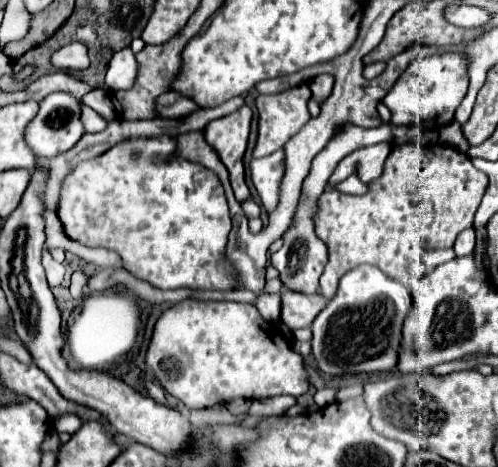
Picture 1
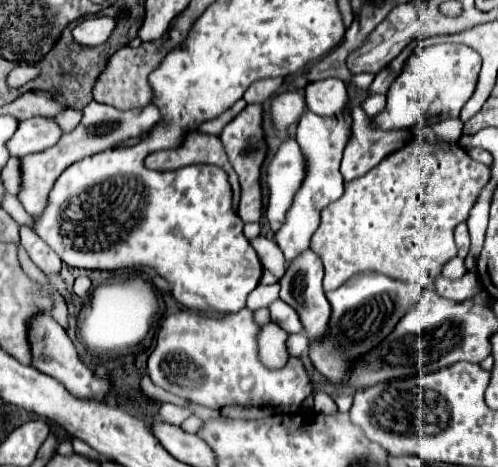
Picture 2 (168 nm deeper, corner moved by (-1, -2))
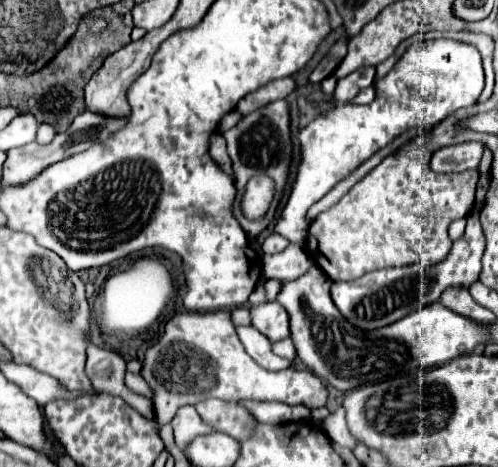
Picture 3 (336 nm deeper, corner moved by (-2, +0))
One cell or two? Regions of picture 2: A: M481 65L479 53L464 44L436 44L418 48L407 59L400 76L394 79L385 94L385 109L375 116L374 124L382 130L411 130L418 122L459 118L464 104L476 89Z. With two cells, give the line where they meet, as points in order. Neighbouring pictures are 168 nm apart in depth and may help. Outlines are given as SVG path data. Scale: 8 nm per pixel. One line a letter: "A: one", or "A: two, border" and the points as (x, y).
A: one

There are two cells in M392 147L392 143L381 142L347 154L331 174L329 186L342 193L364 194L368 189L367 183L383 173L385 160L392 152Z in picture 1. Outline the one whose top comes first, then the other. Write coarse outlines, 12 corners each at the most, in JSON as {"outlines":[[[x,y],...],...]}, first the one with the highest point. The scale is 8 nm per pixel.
{"outlines":[[[392,143],[354,150],[342,158],[329,186],[357,177],[367,184],[383,173]],[[357,177],[334,184],[335,191],[351,195],[364,194],[367,184]]]}

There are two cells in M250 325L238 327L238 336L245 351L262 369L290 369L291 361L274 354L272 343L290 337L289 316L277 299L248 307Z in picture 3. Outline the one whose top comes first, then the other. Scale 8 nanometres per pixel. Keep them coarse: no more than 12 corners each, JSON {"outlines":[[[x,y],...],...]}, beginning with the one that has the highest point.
{"outlines":[[[277,299],[248,307],[250,327],[269,342],[290,337]],[[238,327],[245,351],[262,369],[281,371],[291,361],[274,354],[256,328]]]}

